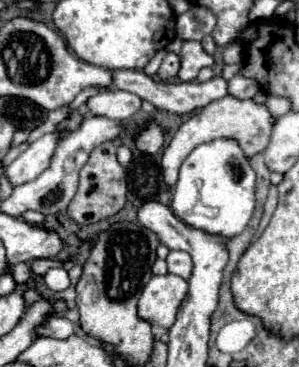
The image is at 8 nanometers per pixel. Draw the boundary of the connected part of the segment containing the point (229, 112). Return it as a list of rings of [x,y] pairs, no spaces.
[[[224,96],[216,102],[210,102],[204,110],[196,112],[190,120],[186,120],[178,132],[174,134],[172,142],[168,144],[168,148],[164,150],[164,156],[162,156],[162,176],[164,176],[164,184],[168,188],[172,188],[178,180],[178,170],[182,166],[182,162],[186,160],[186,156],[200,144],[206,144],[206,142],[212,142],[212,140],[218,140],[218,138],[230,138],[230,140],[236,140],[238,146],[242,148],[244,156],[246,158],[252,158],[254,154],[262,152],[270,140],[270,132],[272,132],[272,116],[268,112],[268,108],[264,104],[256,104],[252,100],[238,100],[238,98],[232,98],[232,96]]]

